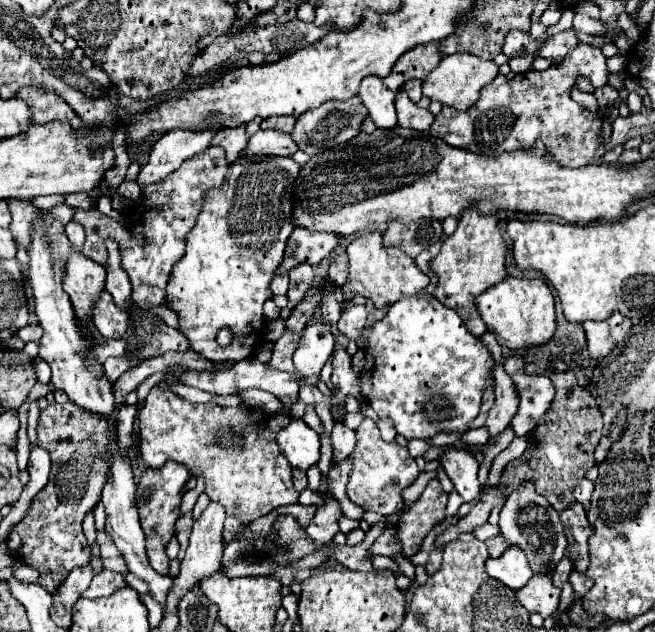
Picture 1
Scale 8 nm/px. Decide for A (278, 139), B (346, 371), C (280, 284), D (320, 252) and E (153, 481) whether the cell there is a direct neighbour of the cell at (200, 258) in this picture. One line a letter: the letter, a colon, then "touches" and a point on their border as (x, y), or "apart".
A: touches (266, 155)
B: apart
C: touches (269, 285)
D: touches (284, 249)
E: apart

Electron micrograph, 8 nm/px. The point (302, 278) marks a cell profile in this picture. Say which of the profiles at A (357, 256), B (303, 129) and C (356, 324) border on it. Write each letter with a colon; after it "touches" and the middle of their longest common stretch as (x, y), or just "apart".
A: apart
B: apart
C: apart

